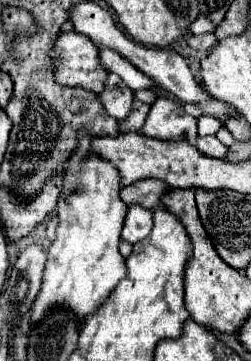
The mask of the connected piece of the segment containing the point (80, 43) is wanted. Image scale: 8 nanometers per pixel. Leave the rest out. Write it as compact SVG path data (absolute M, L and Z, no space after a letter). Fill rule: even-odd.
M61 33L55 43L55 79L61 85L81 85L87 91L101 93L107 73L99 65L99 49L81 33Z

